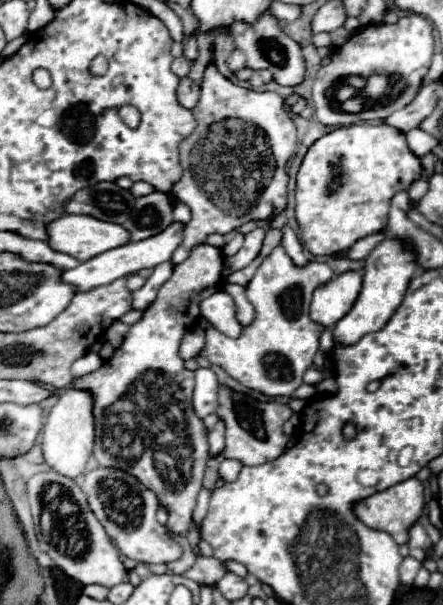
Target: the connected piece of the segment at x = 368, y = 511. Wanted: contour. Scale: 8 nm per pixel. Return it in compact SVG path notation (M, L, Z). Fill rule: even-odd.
M408 478L396 486L390 486L388 490L376 492L364 500L354 502L354 514L358 520L362 520L372 530L388 532L396 544L408 542L408 528L418 520L424 506L424 488L422 482L416 478Z

